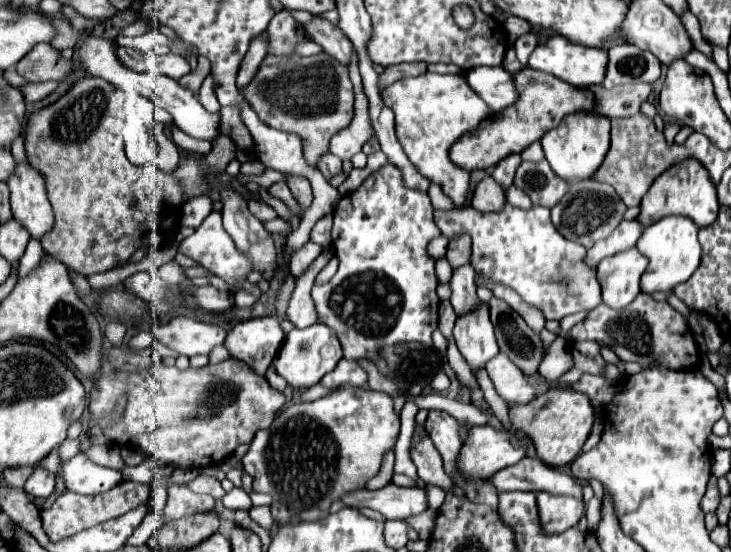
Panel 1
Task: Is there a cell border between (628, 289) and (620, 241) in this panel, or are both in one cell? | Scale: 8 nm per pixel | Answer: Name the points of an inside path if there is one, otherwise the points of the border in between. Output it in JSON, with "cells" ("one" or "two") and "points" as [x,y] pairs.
{"cells":"two","points":[[597,267],[600,264],[600,261],[603,261],[606,257],[615,255],[616,253],[620,253],[620,251],[627,251],[628,249],[636,248]]}

